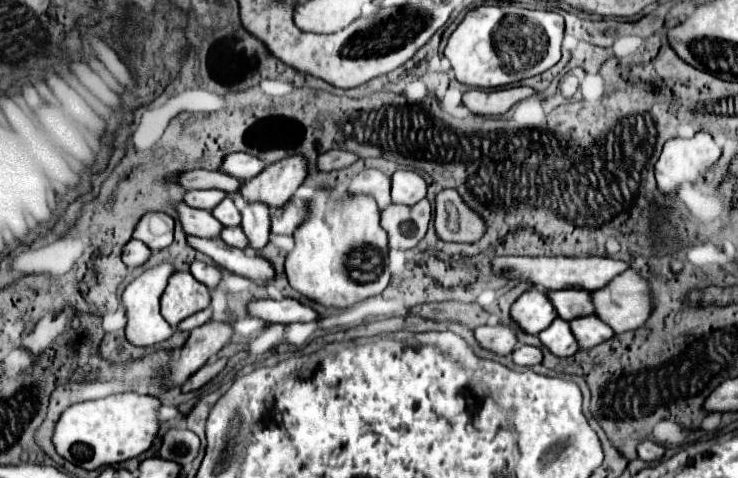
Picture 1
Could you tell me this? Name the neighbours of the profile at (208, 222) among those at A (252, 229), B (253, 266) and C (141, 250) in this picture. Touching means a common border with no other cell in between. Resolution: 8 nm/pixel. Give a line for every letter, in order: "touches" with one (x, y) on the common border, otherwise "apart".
A: apart
B: touches (203, 237)
C: apart

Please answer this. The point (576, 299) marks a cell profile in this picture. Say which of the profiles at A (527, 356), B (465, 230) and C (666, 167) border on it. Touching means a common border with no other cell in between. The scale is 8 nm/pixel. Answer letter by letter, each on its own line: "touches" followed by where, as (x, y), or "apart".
A: apart
B: apart
C: apart

